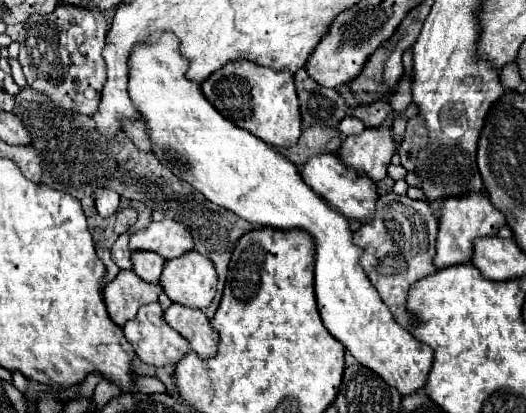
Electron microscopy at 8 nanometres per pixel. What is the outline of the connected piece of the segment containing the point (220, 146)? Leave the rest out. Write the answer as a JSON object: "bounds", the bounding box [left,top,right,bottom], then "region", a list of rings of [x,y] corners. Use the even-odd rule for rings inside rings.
{"bounds":[129,32,433,394],"region":[[[171,32],[155,34],[147,44],[135,46],[129,56],[129,68],[129,96],[145,120],[153,142],[155,158],[159,158],[167,168],[171,168],[175,176],[197,188],[207,200],[235,212],[239,218],[251,224],[275,230],[307,230],[317,244],[315,296],[325,328],[355,356],[359,364],[377,372],[387,384],[397,388],[401,394],[413,394],[415,390],[423,388],[431,370],[433,350],[427,344],[415,340],[409,330],[401,328],[393,320],[389,308],[383,304],[377,290],[369,284],[367,274],[359,264],[359,256],[363,254],[363,250],[351,242],[347,218],[329,208],[321,196],[315,196],[315,192],[307,188],[307,184],[301,180],[297,166],[291,164],[283,154],[275,152],[271,146],[267,146],[263,140],[249,134],[247,130],[241,130],[233,122],[225,120],[205,100],[201,88],[185,78],[187,60],[179,54],[179,40]]]}

